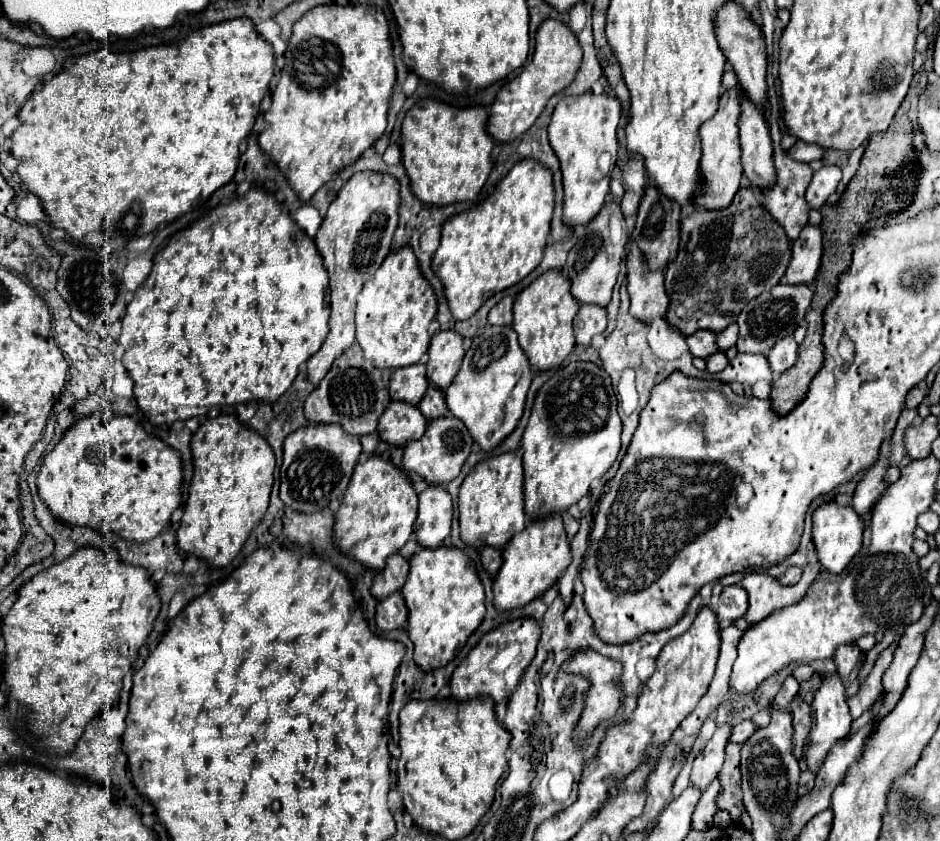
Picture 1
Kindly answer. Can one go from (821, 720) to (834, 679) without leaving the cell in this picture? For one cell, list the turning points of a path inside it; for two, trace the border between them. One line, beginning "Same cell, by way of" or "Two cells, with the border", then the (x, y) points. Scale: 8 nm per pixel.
Same cell, by way of (819, 718)

